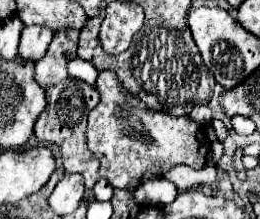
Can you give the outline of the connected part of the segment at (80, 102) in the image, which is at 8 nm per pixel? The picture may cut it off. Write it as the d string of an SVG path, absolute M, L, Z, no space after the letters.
M65 79L57 85L51 85L47 89L47 107L39 115L35 123L35 135L37 139L43 139L47 143L57 143L63 155L63 165L67 175L79 173L85 177L85 187L93 187L95 181L99 179L99 161L93 157L93 153L87 147L87 137L85 137L85 127L87 127L87 115L93 107L97 107L99 101L99 91L95 85L81 83L77 79Z

